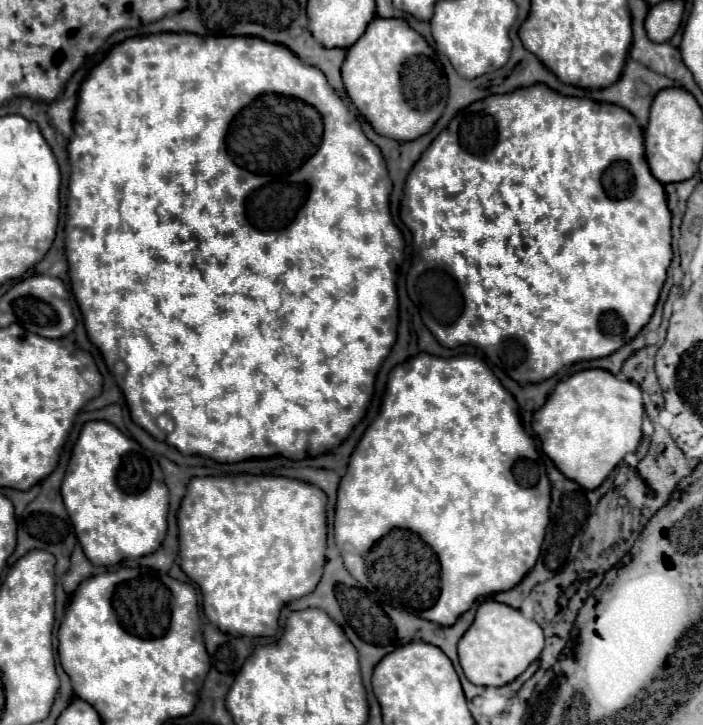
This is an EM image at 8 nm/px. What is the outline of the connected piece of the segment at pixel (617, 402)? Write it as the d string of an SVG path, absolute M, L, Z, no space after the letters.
M592 368L576 372L570 378L558 382L546 404L534 414L532 428L542 442L542 450L556 464L556 468L566 478L578 482L586 490L594 490L620 464L626 452L636 452L642 440L642 418L644 418L644 404L640 388L636 388L634 382L616 378L608 370Z

